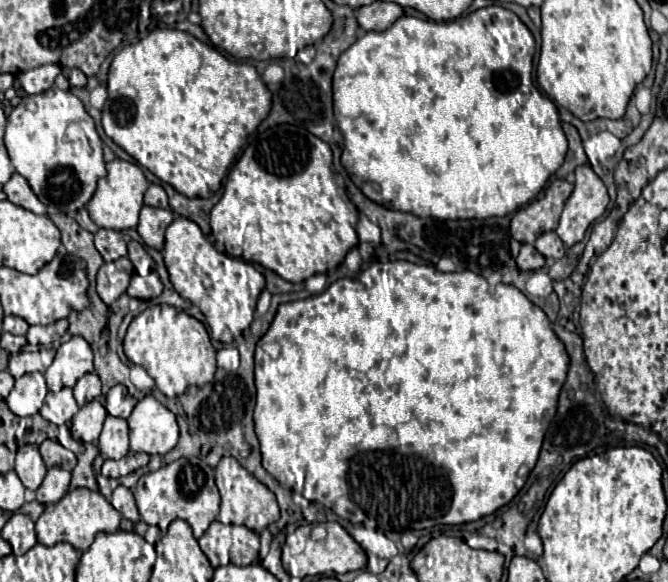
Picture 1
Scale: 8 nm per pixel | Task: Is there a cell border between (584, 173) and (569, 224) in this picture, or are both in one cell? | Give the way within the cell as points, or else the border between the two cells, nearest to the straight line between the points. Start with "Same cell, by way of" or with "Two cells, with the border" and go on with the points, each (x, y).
Same cell, by way of (572, 201)

